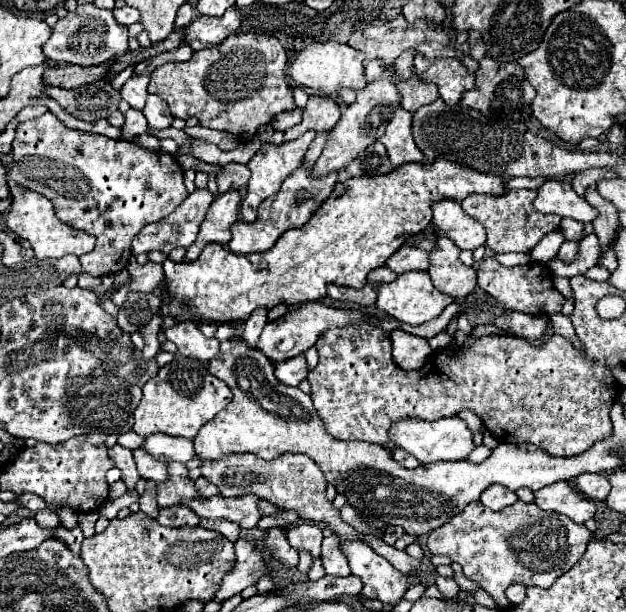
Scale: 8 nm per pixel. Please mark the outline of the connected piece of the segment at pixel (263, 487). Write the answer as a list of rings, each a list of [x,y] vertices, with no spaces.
[[[226,454],[218,460],[202,460],[200,464],[202,478],[208,482],[216,484],[224,496],[244,496],[244,494],[256,494],[260,498],[270,500],[272,504],[286,508],[286,510],[296,510],[300,518],[304,520],[316,520],[316,522],[326,522],[340,538],[358,538],[370,544],[378,554],[382,554],[396,570],[404,574],[412,574],[418,570],[420,562],[412,556],[408,556],[404,550],[396,550],[394,546],[388,546],[382,538],[370,536],[370,534],[360,534],[354,528],[350,528],[346,522],[342,522],[340,512],[334,510],[334,506],[326,500],[326,480],[320,468],[312,462],[312,458],[304,454],[284,454],[282,458],[276,458],[274,462],[260,460],[254,454]]]

